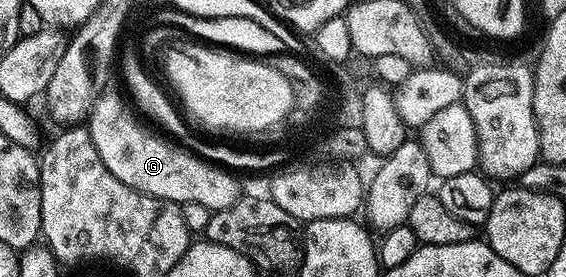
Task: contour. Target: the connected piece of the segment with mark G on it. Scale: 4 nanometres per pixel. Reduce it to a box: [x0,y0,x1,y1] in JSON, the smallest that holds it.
[86,88,242,213]

